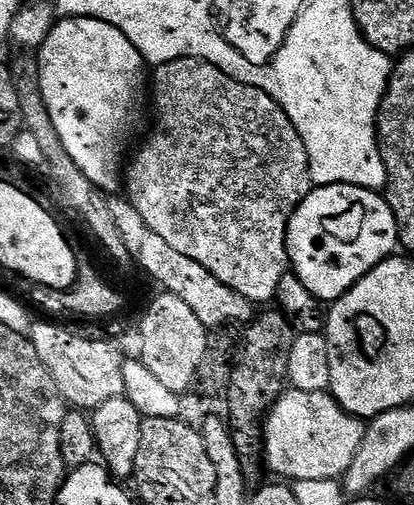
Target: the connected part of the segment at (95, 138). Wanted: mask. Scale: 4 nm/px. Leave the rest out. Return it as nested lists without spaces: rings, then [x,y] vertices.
[[[67,17],[55,24],[42,48],[37,50],[40,91],[60,142],[94,188],[106,195],[119,192],[124,181],[126,148],[142,125],[142,112],[148,109],[148,66],[132,43],[112,23],[91,17]]]

